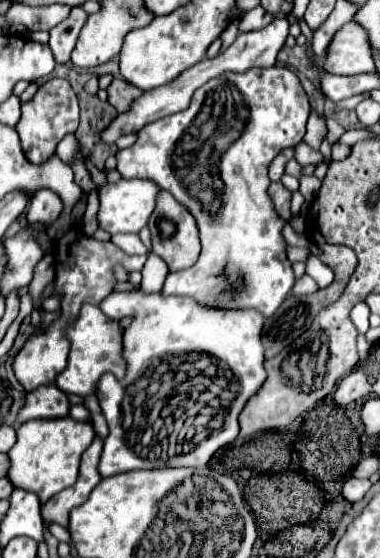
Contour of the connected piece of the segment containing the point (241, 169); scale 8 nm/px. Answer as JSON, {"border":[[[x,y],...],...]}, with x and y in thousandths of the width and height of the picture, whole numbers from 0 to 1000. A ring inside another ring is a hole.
{"border":[[[721,116],[705,124],[653,124],[647,131],[595,127],[589,134],[537,149],[537,156],[526,156],[505,174],[505,185],[489,199],[379,224],[363,238],[363,253],[347,263],[305,274],[305,303],[321,317],[405,324],[421,339],[447,342],[479,367],[489,367],[521,396],[532,432],[526,464],[500,482],[447,489],[426,514],[432,529],[495,529],[553,550],[668,552],[695,568],[726,561],[774,511],[774,489],[768,473],[753,464],[753,435],[742,425],[742,407],[753,396],[737,392],[721,378],[721,367],[705,353],[711,321],[700,314],[711,289],[742,267],[784,260],[795,253],[811,206],[811,174],[784,138],[763,124]],[[553,303],[568,303],[563,317],[589,328],[584,367],[568,382],[532,375],[521,349],[532,310],[547,317]],[[600,482],[611,486],[611,496],[589,496]]]}

